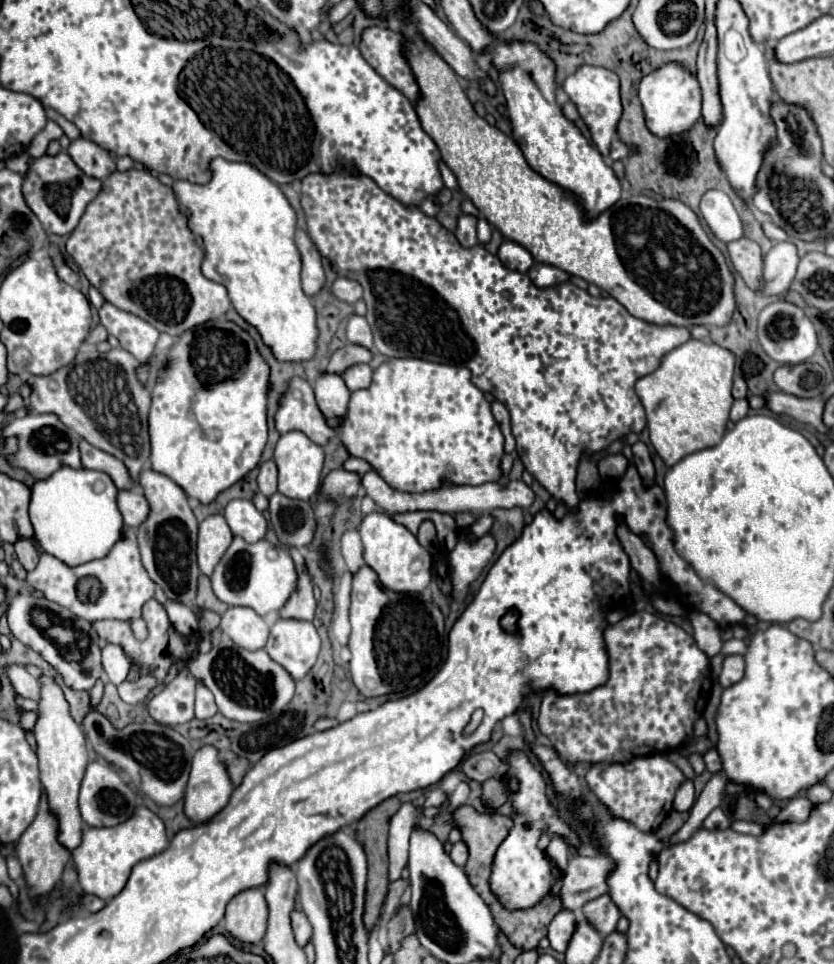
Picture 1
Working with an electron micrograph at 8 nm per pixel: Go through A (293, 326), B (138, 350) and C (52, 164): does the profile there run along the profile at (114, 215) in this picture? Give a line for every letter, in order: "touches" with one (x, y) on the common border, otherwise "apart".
A: touches (180, 208)
B: touches (135, 315)
C: touches (86, 207)

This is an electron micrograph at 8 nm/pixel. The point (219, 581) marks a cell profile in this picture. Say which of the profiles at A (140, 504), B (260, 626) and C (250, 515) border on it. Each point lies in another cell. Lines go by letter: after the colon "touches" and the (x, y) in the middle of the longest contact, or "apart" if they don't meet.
A: apart
B: touches (249, 607)
C: touches (247, 540)

